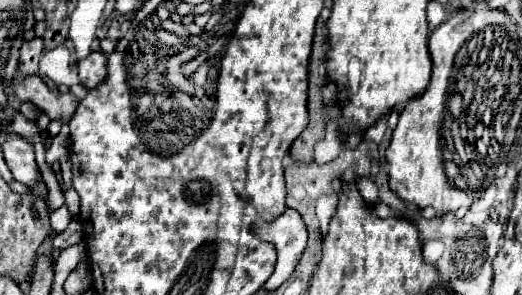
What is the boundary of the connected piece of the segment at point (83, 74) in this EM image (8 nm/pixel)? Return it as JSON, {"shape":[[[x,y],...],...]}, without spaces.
{"shape":[[[91,53],[89,57],[77,63],[77,69],[81,85],[91,91],[99,87],[99,83],[105,83],[107,79],[107,57],[103,53]]]}

